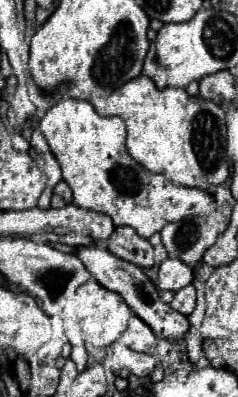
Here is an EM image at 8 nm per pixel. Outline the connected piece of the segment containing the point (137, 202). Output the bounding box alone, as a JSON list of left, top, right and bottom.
[40,99,214,239]

